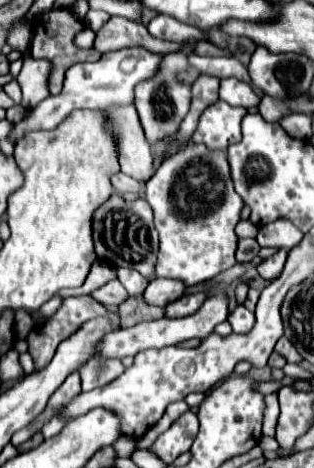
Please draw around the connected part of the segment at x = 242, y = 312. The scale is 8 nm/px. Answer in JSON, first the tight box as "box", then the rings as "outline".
{"box":[228,305,254,333],"outline":[[[238,305],[228,315],[228,321],[230,321],[234,333],[246,333],[246,331],[250,331],[250,327],[254,327],[254,313],[250,313],[246,307]]]}

